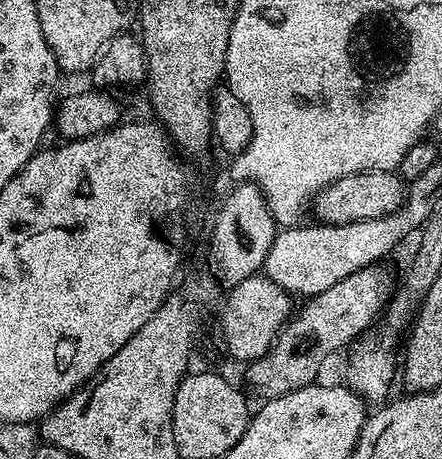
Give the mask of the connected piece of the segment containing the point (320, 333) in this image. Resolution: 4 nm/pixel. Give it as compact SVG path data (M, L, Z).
M374 264L347 276L347 280L339 280L339 284L331 284L327 292L314 294L304 303L302 310L300 307L290 317L278 332L272 348L261 358L248 363L249 386L258 394L258 399L287 396L287 392L314 385L321 365L336 350L356 343L380 314L382 317L391 298L391 289L389 278L381 268Z

